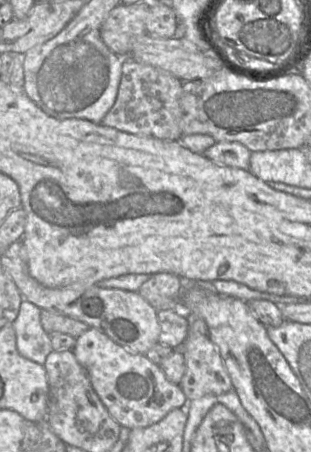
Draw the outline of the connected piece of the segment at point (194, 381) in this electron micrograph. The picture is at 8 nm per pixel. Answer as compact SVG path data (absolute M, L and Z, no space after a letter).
M188 334L181 348L185 373L179 386L188 402L208 394L221 395L232 389L219 349L207 334Z

